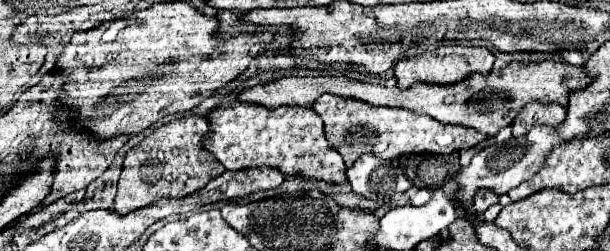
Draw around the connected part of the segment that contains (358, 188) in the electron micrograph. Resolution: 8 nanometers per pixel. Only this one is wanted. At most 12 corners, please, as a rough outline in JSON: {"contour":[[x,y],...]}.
{"contour":[[362,155],[348,171],[352,191],[386,199],[412,187],[400,165]]}

